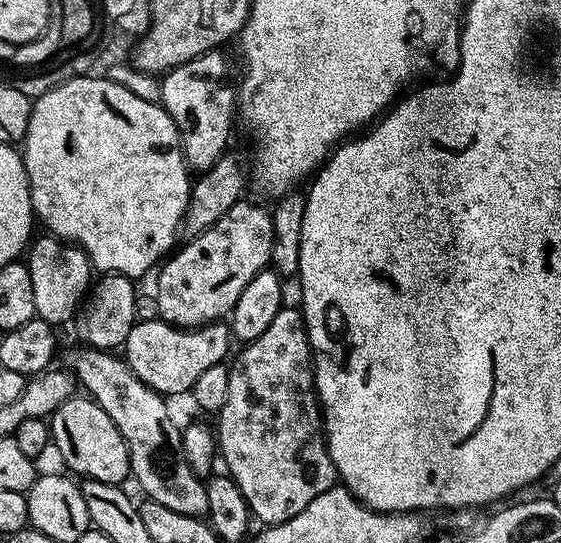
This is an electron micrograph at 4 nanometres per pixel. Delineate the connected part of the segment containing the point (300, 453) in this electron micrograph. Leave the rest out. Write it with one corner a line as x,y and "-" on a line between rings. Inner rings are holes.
283,308
279,312
279,316
275,316
275,320
271,320
271,324
265,329
263,336
244,343
240,349
241,351
238,352
237,359
231,362
229,366
227,400
223,404
223,408
216,415
216,440
219,445
220,457
225,457
226,467
224,466
224,469
227,471
229,477
235,480
235,484
239,484
239,488
249,505
250,515
256,521
258,518
261,524
265,526
274,526
275,524
283,524
283,520
291,520
291,516
299,516
299,512
303,512
303,508
307,508
307,504
311,504
311,500
315,500
315,496
323,496
323,492
327,492
327,488
338,485
339,475
329,455
327,438
323,433
323,411
317,396
317,387
313,376
313,364
309,349
309,333
307,332
305,315
297,308
293,308
293,310

